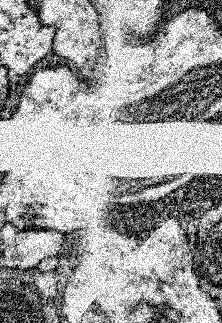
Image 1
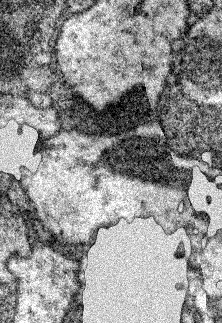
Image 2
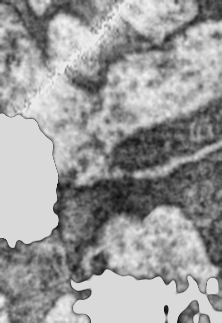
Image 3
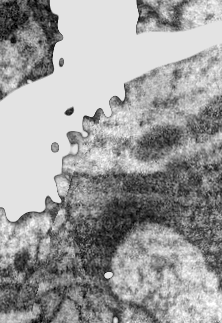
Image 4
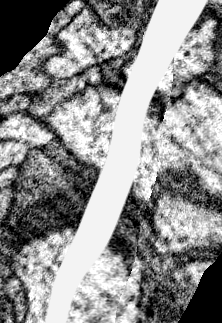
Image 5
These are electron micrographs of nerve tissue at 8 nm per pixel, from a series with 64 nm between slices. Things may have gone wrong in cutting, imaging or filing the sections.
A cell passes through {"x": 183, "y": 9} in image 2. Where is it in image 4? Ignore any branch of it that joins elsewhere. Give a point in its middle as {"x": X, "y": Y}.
{"x": 156, "y": 265}

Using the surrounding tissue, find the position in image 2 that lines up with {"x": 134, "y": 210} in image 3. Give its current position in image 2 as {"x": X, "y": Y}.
{"x": 119, "y": 101}

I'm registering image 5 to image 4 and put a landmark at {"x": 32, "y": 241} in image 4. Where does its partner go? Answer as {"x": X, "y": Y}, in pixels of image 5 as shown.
{"x": 3, "y": 160}

